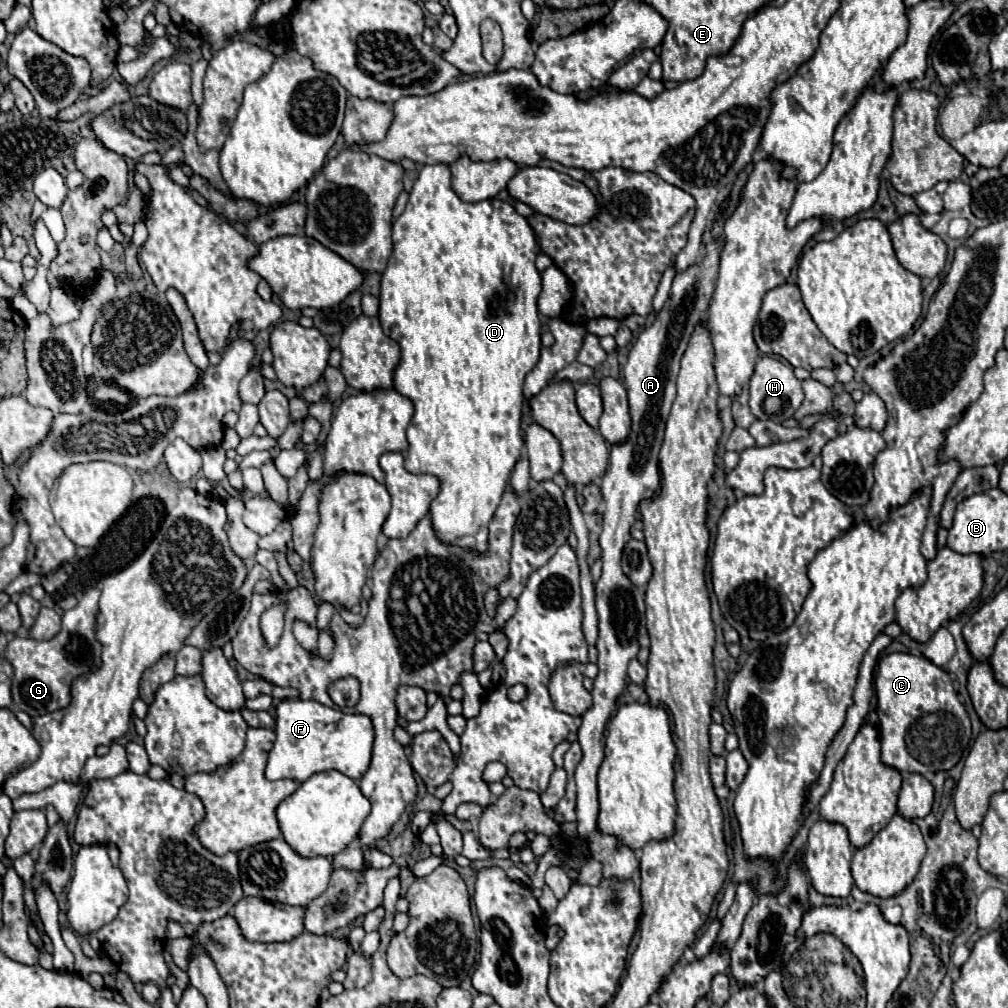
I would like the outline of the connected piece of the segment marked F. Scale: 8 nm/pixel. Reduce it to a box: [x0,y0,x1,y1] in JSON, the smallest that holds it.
[265,699,373,783]

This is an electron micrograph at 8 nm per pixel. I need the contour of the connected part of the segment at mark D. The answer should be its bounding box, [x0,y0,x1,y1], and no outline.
[379,165,541,555]

